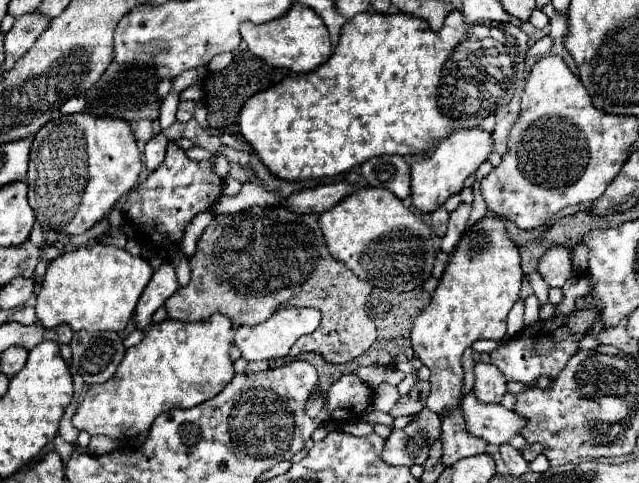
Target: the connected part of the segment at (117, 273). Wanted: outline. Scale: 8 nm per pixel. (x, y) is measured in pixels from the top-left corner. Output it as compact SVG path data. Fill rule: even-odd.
M94 244L92 248L76 248L50 262L42 288L36 298L36 318L44 328L68 324L74 332L120 332L126 328L136 302L150 282L154 270L124 248Z

